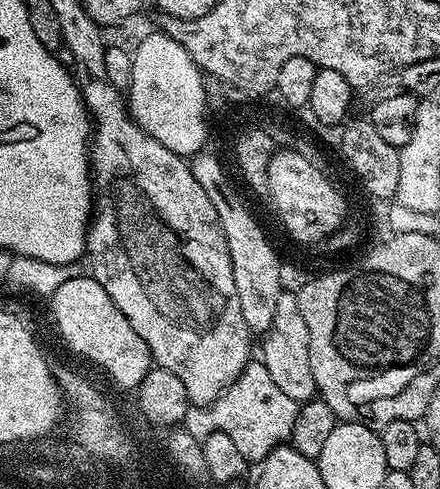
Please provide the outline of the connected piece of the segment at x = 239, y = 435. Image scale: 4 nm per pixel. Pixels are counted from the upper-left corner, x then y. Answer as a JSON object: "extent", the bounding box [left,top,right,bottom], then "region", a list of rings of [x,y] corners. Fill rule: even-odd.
{"extent":[182,362,300,462],"region":[[[249,362],[237,380],[213,404],[189,407],[182,427],[199,438],[215,432],[230,434],[244,460],[262,462],[273,448],[281,447],[291,437],[300,410],[298,401],[278,390],[274,378],[270,378],[270,370],[266,370],[262,362]]]}

